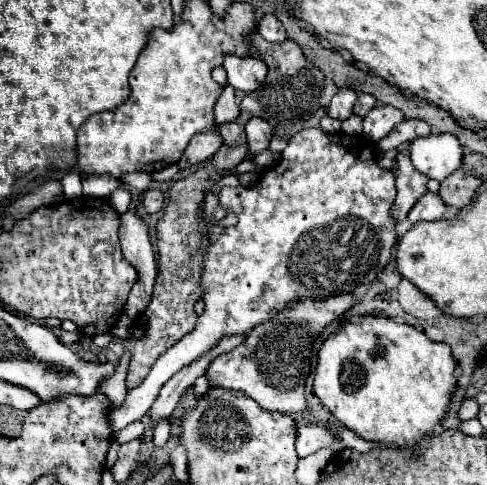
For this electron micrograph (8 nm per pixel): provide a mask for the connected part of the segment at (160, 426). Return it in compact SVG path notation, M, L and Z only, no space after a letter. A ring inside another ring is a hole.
M162 418L162 420L158 420L158 424L156 424L154 440L152 440L152 442L154 442L156 448L164 448L166 442L168 442L168 438L170 438L170 420Z

